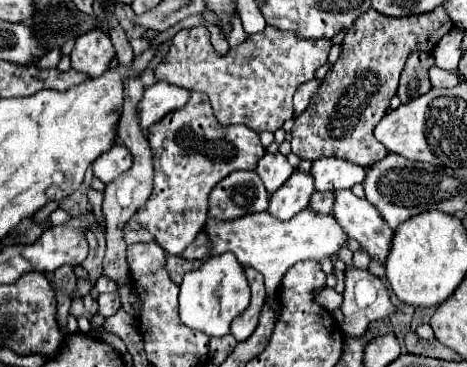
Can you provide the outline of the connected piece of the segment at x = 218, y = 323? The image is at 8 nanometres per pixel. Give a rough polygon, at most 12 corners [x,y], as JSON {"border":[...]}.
{"border":[[232,253],[208,257],[180,283],[180,319],[208,337],[230,333],[250,305]]}

